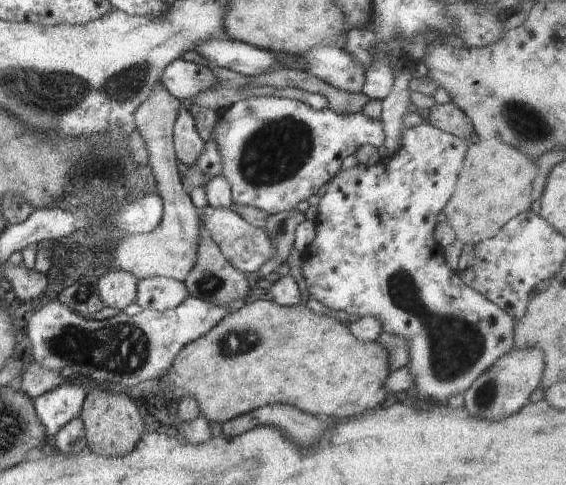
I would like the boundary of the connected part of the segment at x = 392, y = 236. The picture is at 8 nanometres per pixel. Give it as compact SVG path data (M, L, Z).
M427 122L411 126L403 132L402 141L398 151L389 156L381 158L377 164L370 167L359 167L355 165L351 169L341 169L335 178L327 184L325 195L320 198L318 204L318 214L314 220L316 225L316 236L309 245L303 255L303 266L301 274L303 280L307 284L307 290L310 296L319 300L323 306L333 308L333 310L343 310L347 312L350 319L359 318L361 316L375 316L382 323L383 330L401 336L409 342L409 372L415 375L415 384L411 392L419 392L419 398L423 400L431 400L431 402L448 402L449 398L465 392L477 376L483 374L485 370L491 368L497 360L511 352L514 349L514 330L515 321L504 310L501 310L497 304L493 304L487 300L480 292L469 288L464 281L457 276L456 271L452 271L451 267L445 263L444 248L435 241L433 233L437 226L437 214L444 210L445 205L449 202L449 198L453 194L456 182L463 166L463 159L468 147L467 140L457 138L452 134L443 132Z

